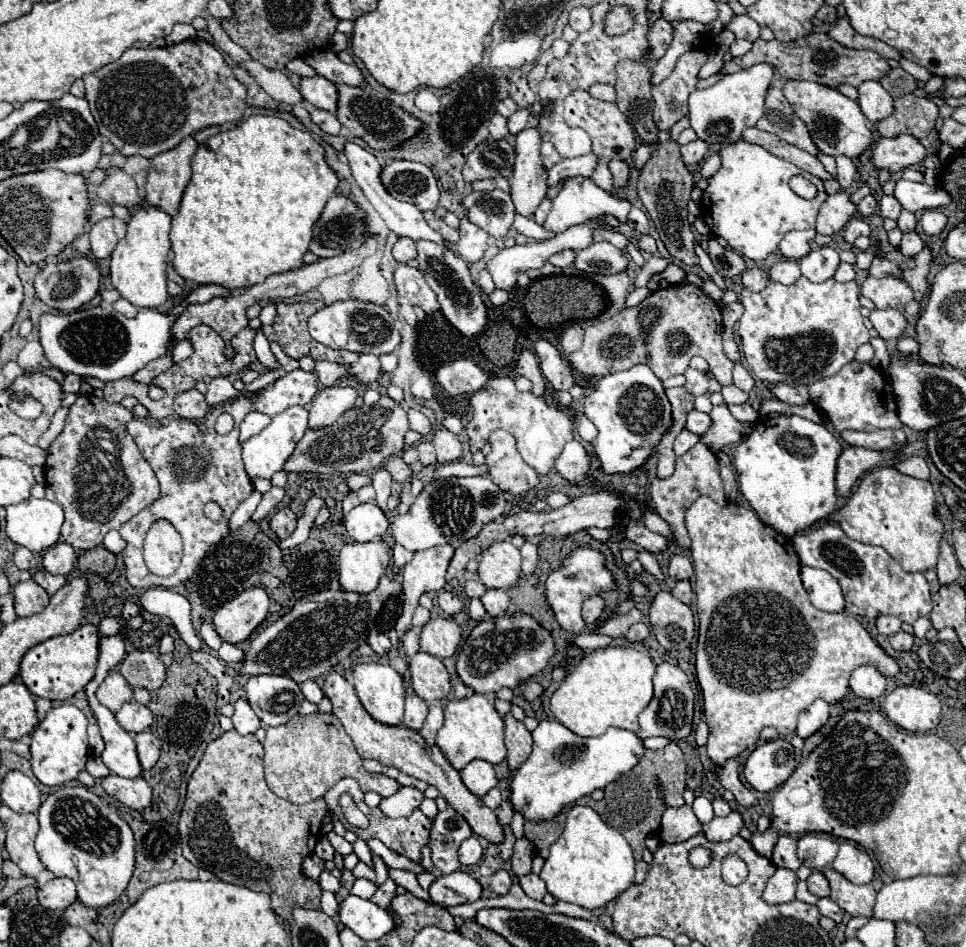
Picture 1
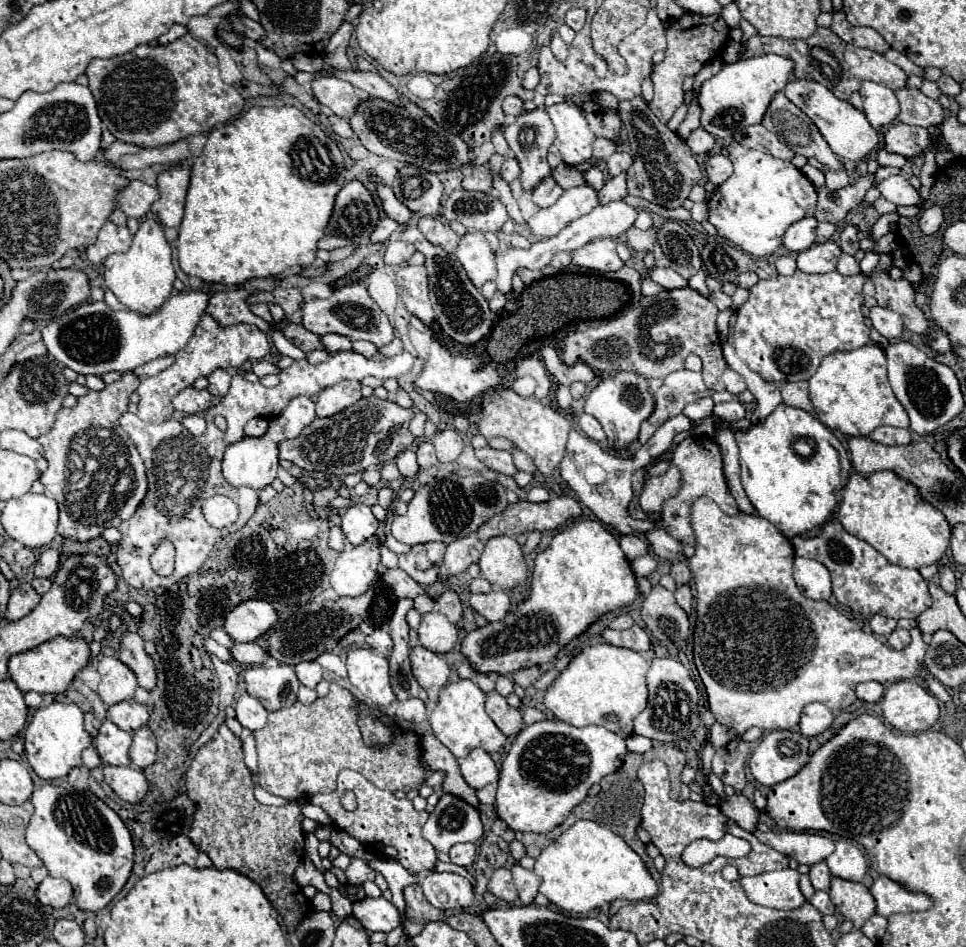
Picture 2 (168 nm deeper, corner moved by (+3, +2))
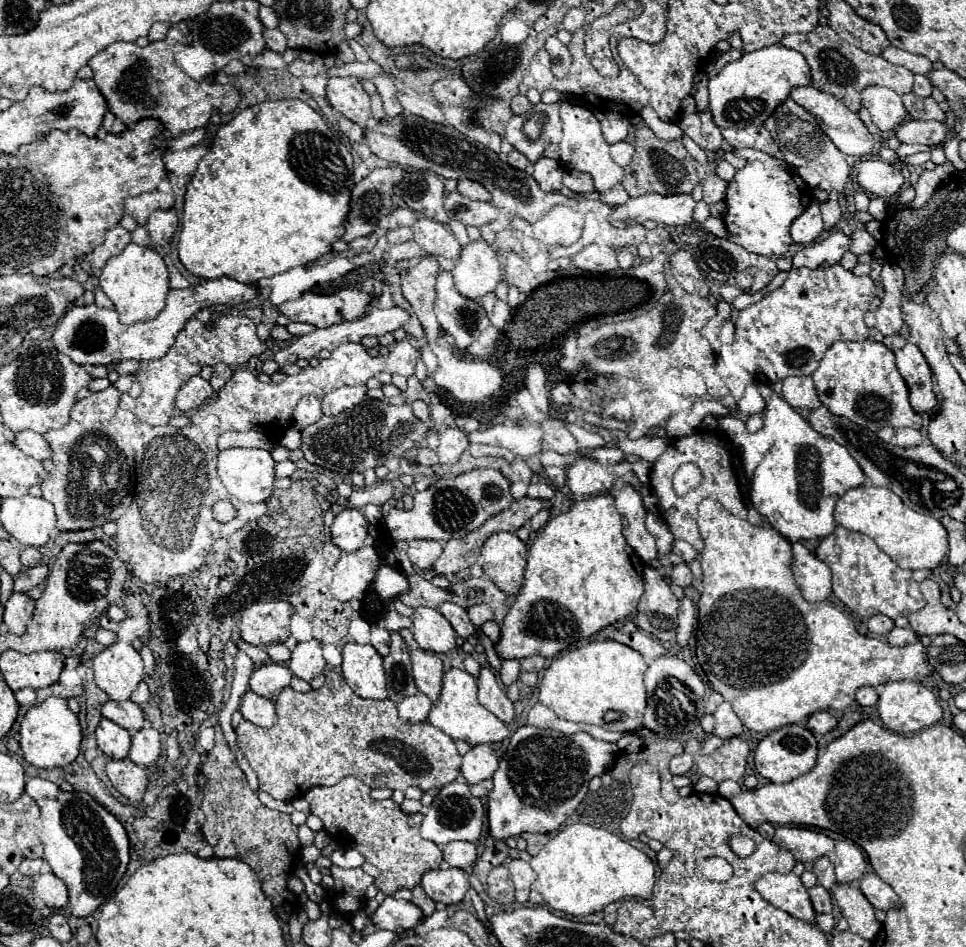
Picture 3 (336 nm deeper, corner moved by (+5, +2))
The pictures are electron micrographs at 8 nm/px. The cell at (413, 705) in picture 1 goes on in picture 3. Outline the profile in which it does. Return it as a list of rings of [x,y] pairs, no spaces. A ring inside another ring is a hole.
[[[418,692],[414,696],[404,698],[398,704],[398,714],[404,722],[424,722],[428,718],[430,708],[432,708],[432,700],[426,694]]]

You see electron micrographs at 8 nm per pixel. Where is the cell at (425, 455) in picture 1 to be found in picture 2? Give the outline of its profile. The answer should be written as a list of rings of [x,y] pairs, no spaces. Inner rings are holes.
[[[426,440],[426,442],[420,442],[416,446],[416,456],[418,456],[418,464],[420,468],[426,468],[426,466],[434,466],[438,460],[436,460],[436,454],[434,454],[434,446]]]

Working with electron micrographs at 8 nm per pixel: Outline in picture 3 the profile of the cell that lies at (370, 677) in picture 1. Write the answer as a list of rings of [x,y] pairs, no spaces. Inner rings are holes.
[[[350,642],[342,648],[342,656],[342,676],[358,696],[372,700],[388,698],[382,656],[370,644]]]

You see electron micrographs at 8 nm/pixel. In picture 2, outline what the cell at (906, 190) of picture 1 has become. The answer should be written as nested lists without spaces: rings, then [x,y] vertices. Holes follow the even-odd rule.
[[[890,176],[878,184],[882,196],[896,206],[922,206],[924,200],[920,192],[908,182],[906,176]]]

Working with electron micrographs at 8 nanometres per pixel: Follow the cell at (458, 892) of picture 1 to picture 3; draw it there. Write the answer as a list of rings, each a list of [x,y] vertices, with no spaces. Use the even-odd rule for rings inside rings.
[[[436,868],[422,876],[422,888],[434,902],[458,904],[470,888],[468,874],[460,868]]]

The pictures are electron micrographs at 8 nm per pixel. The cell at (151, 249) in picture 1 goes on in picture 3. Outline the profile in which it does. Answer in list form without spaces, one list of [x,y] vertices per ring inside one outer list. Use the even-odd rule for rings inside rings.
[[[130,242],[116,258],[110,258],[100,272],[100,288],[114,302],[116,312],[120,314],[122,324],[144,322],[148,318],[156,318],[164,308],[168,286],[168,266],[164,258],[154,250]]]

